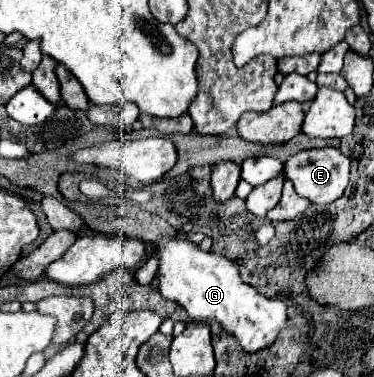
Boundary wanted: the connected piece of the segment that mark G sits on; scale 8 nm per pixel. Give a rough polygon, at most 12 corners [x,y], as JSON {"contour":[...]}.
{"contour":[[180,236],[152,248],[158,290],[218,322],[244,354],[270,348],[286,304]]}

